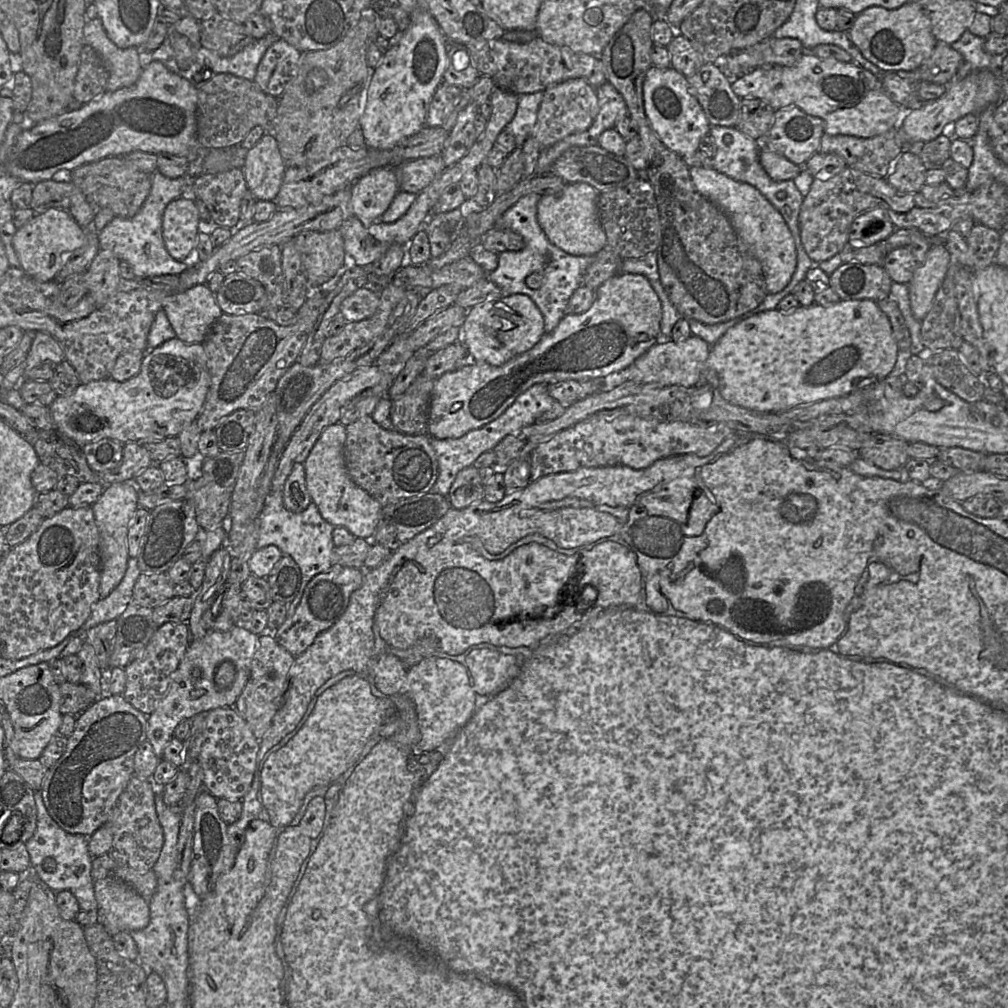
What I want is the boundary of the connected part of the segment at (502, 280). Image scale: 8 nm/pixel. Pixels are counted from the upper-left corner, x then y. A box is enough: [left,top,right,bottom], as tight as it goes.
[488,193,597,333]

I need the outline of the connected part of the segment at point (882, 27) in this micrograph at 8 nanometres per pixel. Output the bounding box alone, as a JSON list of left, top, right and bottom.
[847,2,938,72]

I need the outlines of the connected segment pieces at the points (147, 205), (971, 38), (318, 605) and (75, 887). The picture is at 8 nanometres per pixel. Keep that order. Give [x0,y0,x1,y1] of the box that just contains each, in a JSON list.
[[99,147,207,278],[950,30,1001,80],[272,565,365,658],[26,791,98,911]]

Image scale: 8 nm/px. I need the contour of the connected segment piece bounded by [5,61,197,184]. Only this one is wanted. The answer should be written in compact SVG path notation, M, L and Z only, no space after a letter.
M152 61L142 68L134 85L115 91L105 91L78 109L37 123L23 130L5 161L5 169L22 182L37 184L49 180L57 172L68 172L106 157L118 157L133 151L152 154L169 153L186 157L197 145L196 131L197 87L168 70L161 62Z

